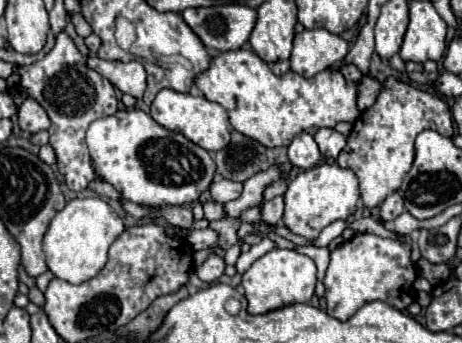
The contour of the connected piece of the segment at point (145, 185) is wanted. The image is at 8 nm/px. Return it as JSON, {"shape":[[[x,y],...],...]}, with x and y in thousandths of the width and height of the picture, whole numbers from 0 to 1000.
{"shape":[[[303,315],[255,321],[242,338],[199,356],[186,385],[186,420],[195,437],[208,513],[242,536],[273,583],[290,595],[312,595],[329,606],[351,606],[364,595],[381,595],[381,601],[411,595],[411,589],[424,589],[442,554],[450,554],[463,519],[463,466],[442,431],[411,414],[398,391],[346,367]]]}

